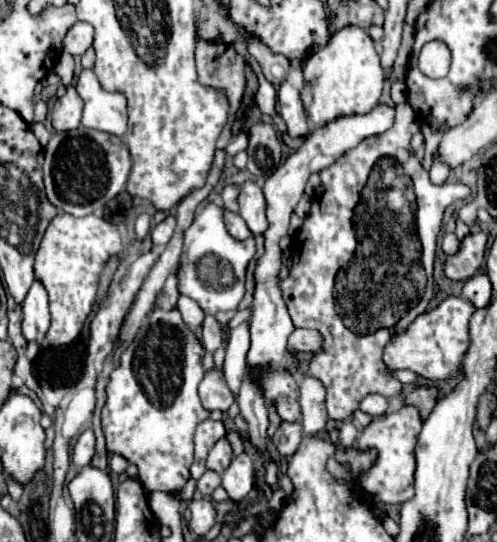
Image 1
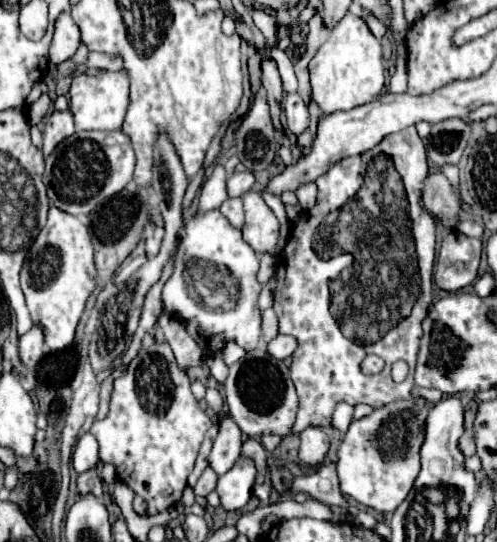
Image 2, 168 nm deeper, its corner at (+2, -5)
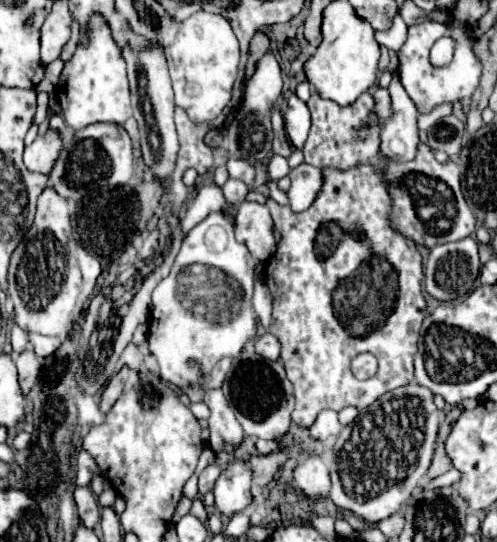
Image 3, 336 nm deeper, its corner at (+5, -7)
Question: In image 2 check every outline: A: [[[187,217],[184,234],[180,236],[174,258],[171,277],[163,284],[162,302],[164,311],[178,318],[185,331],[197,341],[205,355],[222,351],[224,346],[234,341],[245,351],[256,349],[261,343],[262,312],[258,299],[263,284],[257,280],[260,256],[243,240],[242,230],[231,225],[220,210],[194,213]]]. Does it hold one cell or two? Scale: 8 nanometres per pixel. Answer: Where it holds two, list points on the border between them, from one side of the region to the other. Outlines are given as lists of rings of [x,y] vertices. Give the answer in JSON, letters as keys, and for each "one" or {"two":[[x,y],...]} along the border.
{"A":"one"}

